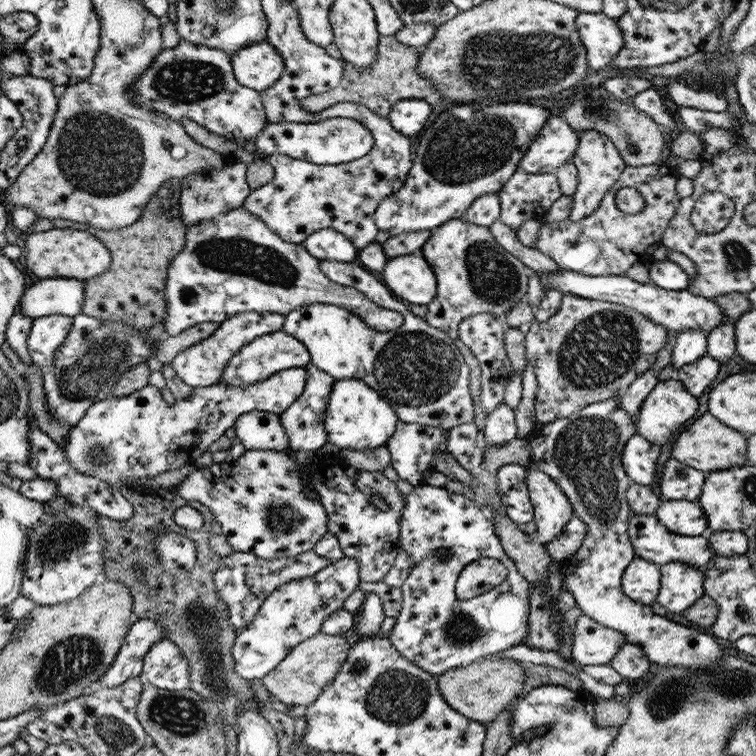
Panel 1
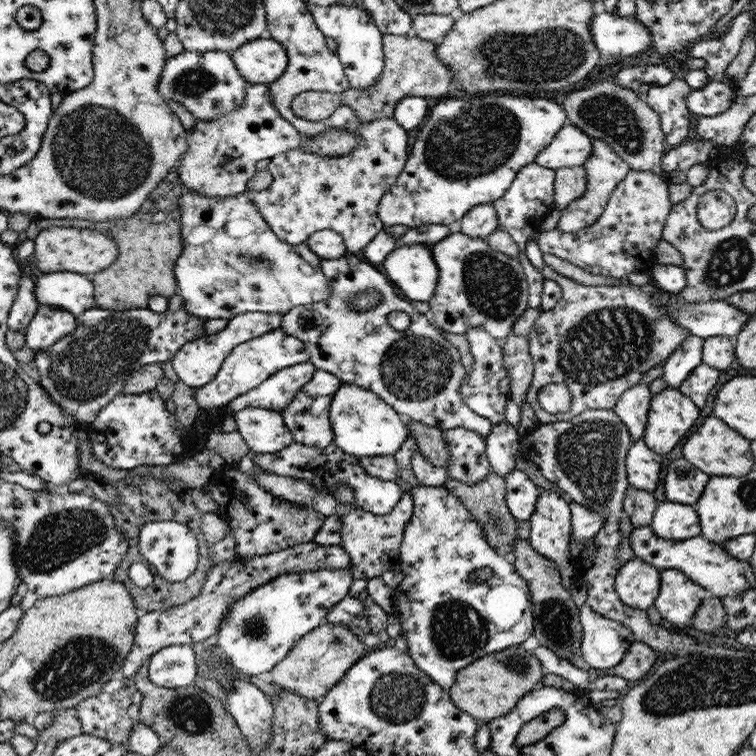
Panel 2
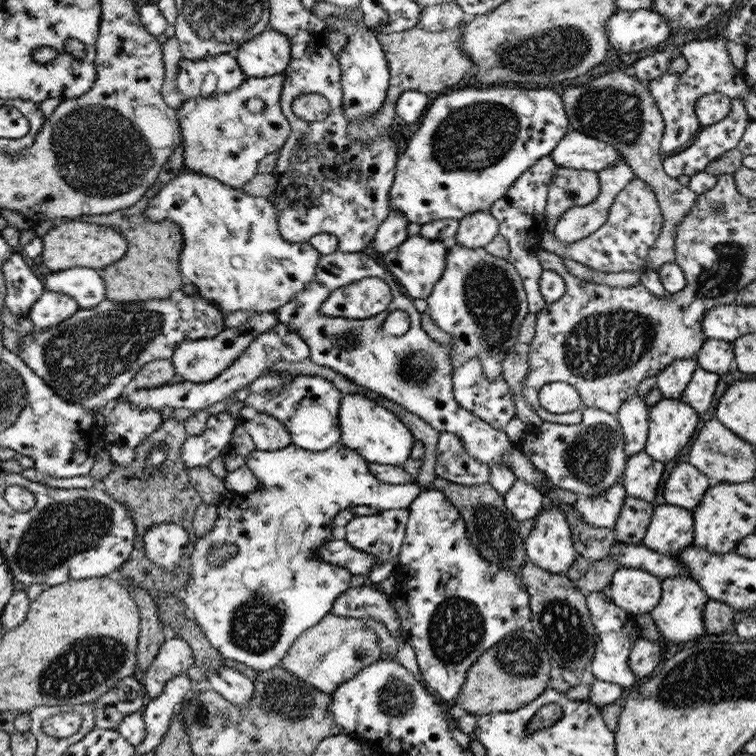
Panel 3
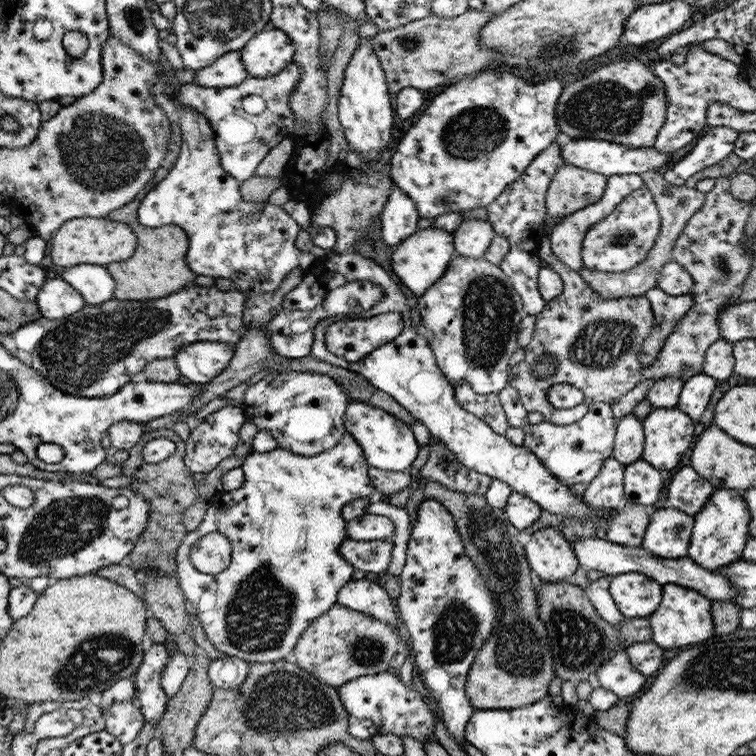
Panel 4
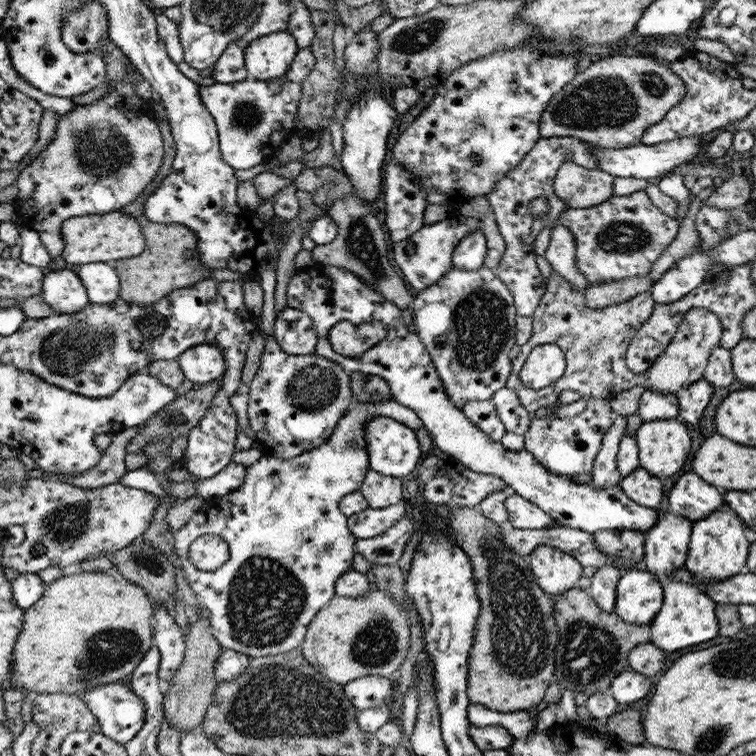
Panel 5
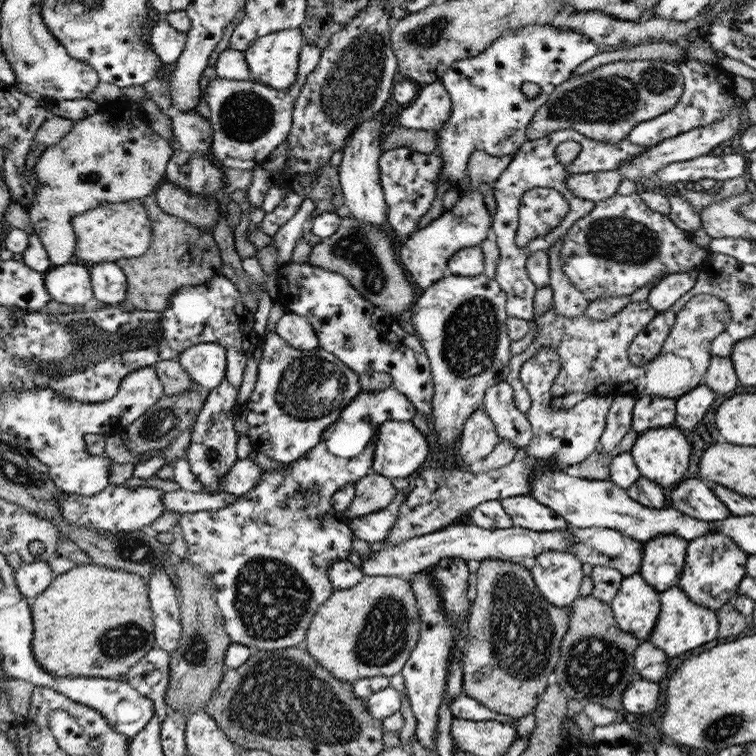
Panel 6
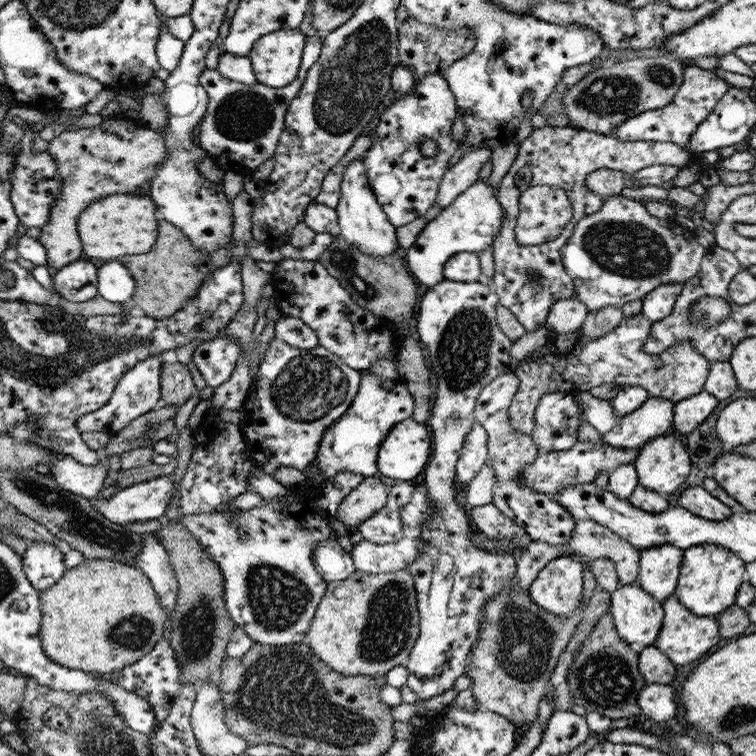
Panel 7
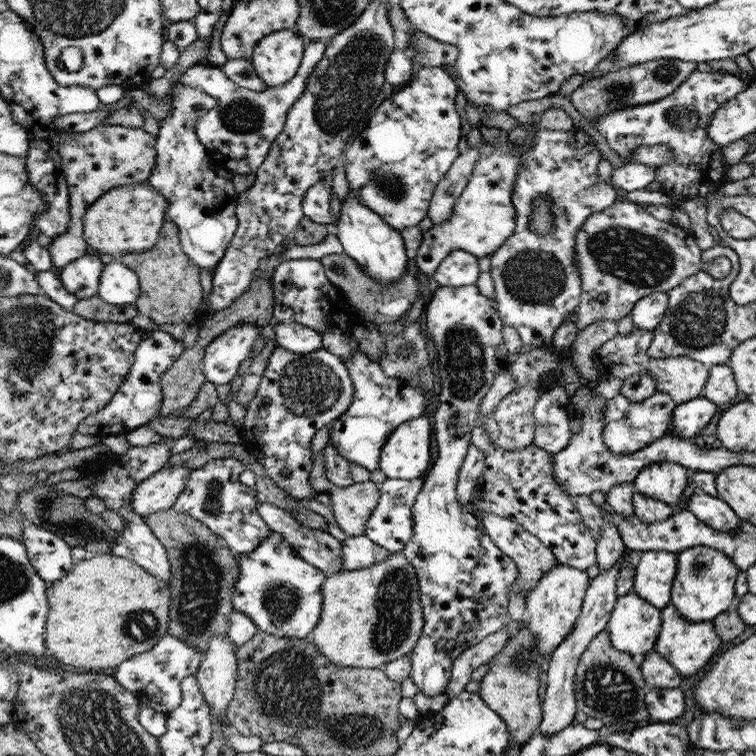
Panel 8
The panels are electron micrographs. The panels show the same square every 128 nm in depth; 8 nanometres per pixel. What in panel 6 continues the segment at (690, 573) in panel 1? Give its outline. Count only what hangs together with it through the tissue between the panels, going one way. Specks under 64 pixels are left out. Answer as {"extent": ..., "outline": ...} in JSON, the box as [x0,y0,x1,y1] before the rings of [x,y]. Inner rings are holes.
{"extent":[648,584,719,659],"outline":[[[679,584],[659,593],[659,599],[661,609],[656,624],[648,636],[648,641],[656,648],[663,650],[670,659],[684,654],[687,650],[700,648],[702,644],[718,638],[719,620],[717,613],[690,600]]]}

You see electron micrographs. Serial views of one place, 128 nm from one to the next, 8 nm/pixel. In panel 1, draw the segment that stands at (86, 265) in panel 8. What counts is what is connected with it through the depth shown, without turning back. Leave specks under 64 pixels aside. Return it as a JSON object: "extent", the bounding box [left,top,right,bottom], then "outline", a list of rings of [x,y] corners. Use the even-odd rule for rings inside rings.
{"extent":[27,314,73,371],"outline":[[[60,314],[33,319],[27,350],[36,367],[45,371],[54,365],[54,356],[64,346],[72,326],[73,317]]]}

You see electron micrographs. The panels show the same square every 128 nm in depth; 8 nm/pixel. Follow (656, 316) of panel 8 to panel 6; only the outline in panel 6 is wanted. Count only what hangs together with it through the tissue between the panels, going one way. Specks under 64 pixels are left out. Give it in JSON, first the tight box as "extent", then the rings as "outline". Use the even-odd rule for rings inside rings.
{"extent":[647,267,699,313],"outline":[[[699,267],[691,271],[670,273],[650,290],[647,301],[651,304],[652,313],[664,313],[675,302],[693,289]]]}

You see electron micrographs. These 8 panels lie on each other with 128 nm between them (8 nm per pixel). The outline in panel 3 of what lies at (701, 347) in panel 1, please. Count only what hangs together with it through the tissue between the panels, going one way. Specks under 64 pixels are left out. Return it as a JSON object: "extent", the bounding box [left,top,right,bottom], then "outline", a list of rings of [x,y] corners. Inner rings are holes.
{"extent":[657,360,697,399],"outline":[[[676,360],[657,374],[657,386],[664,397],[679,399],[686,390],[697,360]]]}

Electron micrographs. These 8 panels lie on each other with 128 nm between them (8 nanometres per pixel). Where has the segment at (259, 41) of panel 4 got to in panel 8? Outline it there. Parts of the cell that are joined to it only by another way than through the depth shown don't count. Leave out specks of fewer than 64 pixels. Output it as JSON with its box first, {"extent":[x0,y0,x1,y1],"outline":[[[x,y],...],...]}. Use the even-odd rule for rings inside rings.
{"extent":[250,29,307,87],"outline":[[[294,29],[263,36],[250,58],[257,75],[268,87],[286,84],[297,73],[307,42]]]}

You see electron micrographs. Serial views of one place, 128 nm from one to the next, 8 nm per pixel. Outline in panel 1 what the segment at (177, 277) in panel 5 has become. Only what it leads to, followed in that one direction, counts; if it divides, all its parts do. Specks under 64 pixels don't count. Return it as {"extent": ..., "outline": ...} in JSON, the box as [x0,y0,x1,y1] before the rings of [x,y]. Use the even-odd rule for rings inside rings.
{"extent":[51,179,186,332],"outline":[[[181,179],[164,181],[148,201],[141,219],[114,232],[72,220],[51,220],[54,229],[80,230],[98,236],[98,240],[106,240],[106,248],[110,248],[110,255],[114,256],[109,271],[85,281],[86,302],[82,313],[97,317],[102,322],[123,322],[142,332],[163,320],[169,304],[166,294],[169,266],[185,248],[186,226],[180,212],[180,197]]]}

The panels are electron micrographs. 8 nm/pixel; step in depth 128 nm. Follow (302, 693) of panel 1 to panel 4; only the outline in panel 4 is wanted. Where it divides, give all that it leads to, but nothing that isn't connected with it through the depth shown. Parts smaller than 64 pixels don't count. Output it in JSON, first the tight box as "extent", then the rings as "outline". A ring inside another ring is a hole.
{"extent":[290,603,401,688],"outline":[[[336,603],[302,632],[290,658],[324,684],[338,688],[359,676],[391,670],[391,660],[401,646],[399,642],[398,631],[387,622]]]}

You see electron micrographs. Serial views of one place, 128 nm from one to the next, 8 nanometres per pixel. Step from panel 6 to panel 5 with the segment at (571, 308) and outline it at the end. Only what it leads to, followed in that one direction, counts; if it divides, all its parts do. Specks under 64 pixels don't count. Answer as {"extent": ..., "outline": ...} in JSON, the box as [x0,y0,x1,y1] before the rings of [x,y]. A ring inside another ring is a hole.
{"extent":[544,226,588,294],"outline":[[[566,226],[553,228],[544,258],[553,272],[561,274],[562,278],[572,286],[572,290],[585,294],[588,282],[580,269],[576,268],[576,239]]]}

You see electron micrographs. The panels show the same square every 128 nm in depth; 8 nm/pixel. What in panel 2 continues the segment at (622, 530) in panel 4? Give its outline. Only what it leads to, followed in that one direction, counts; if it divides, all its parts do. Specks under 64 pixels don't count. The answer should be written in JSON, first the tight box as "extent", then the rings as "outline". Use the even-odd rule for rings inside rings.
{"extent":[622,487,658,528],"outline":[[[629,487],[622,504],[623,512],[630,517],[633,528],[638,525],[650,525],[658,505],[653,492],[634,487]]]}

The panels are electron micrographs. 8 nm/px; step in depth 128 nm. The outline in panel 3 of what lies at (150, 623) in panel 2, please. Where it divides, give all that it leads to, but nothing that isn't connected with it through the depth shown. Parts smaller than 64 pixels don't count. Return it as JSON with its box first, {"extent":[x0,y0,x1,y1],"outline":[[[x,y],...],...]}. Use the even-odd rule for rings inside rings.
{"extent":[317,536,376,576],"outline":[[[341,536],[319,546],[317,556],[324,562],[347,568],[352,574],[366,576],[376,566],[375,558],[371,554],[356,550]]]}

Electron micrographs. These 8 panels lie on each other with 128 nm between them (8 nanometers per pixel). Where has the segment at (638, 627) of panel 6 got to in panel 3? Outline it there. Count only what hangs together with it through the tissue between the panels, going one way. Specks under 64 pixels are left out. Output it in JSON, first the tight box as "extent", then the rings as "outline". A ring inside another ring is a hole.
{"extent":[604,567,661,617],"outline":[[[620,567],[604,590],[616,606],[635,617],[649,613],[658,604],[661,580],[646,569]]]}

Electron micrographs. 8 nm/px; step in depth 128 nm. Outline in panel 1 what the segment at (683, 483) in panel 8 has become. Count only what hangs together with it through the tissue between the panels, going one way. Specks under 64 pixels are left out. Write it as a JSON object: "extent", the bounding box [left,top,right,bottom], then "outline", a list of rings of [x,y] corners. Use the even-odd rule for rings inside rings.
{"extent":[635,379,698,448],"outline":[[[674,379],[658,381],[641,404],[638,416],[635,418],[635,426],[640,436],[661,448],[672,436],[678,434],[676,430],[680,426],[692,420],[696,412],[698,412],[698,399],[682,381]]]}

